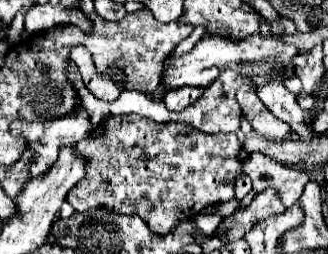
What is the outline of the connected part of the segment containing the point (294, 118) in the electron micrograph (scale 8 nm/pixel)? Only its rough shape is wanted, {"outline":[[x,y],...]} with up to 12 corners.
{"outline":[[282,82],[258,88],[258,98],[288,122],[301,140],[312,140],[296,94]]}

